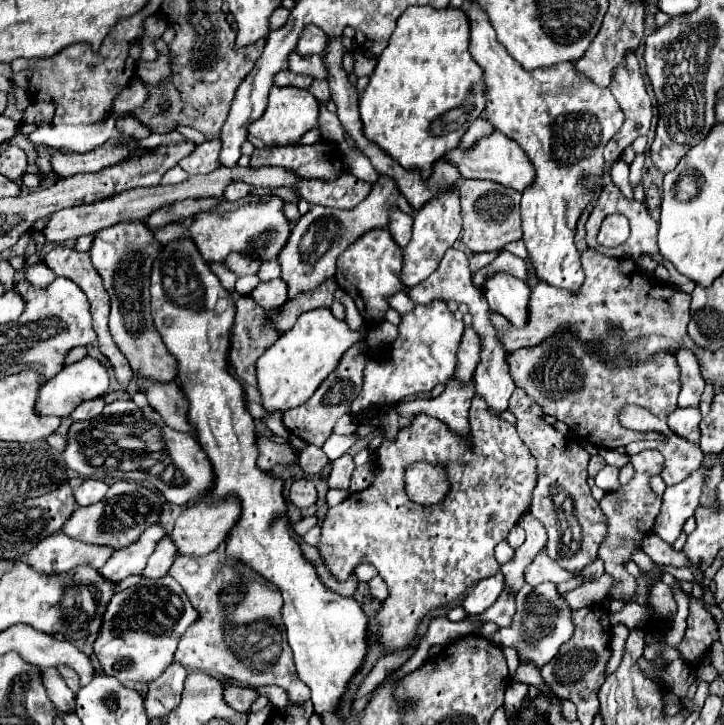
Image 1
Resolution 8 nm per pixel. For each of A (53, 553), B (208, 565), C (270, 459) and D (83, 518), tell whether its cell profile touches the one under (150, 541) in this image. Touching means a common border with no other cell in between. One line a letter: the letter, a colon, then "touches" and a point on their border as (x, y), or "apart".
A: touches (107, 560)
B: apart
C: apart
D: touches (138, 537)

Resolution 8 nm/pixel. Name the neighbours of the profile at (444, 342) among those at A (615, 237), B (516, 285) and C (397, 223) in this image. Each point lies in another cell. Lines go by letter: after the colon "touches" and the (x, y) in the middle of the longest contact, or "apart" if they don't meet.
A: apart
B: apart
C: apart

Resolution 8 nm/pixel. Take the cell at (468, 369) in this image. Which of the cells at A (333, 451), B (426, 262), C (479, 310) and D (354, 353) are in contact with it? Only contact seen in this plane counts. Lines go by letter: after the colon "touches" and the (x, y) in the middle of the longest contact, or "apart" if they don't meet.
A: apart
B: apart
C: touches (480, 350)
D: apart

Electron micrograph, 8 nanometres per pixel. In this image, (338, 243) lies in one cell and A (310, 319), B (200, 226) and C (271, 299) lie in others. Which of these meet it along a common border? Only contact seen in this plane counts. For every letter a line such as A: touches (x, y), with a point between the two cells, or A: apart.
A: apart
B: touches (287, 241)
C: touches (286, 286)

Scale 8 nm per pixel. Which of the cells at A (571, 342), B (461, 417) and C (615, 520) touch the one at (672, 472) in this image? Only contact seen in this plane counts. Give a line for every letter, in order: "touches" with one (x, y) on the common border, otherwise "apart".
A: touches (636, 440)
B: apart
C: touches (656, 452)

